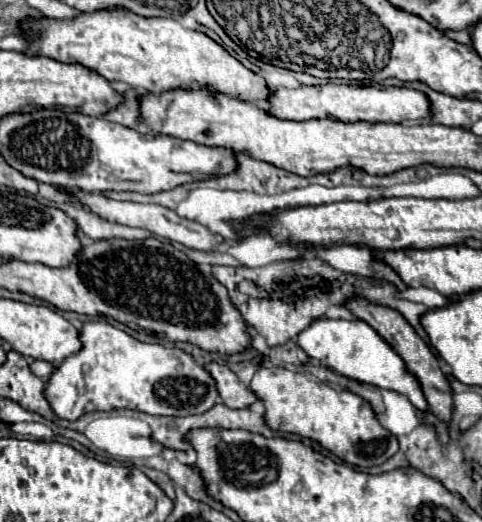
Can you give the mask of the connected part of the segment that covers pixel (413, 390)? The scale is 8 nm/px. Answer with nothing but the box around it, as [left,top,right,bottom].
[298,317,428,411]

